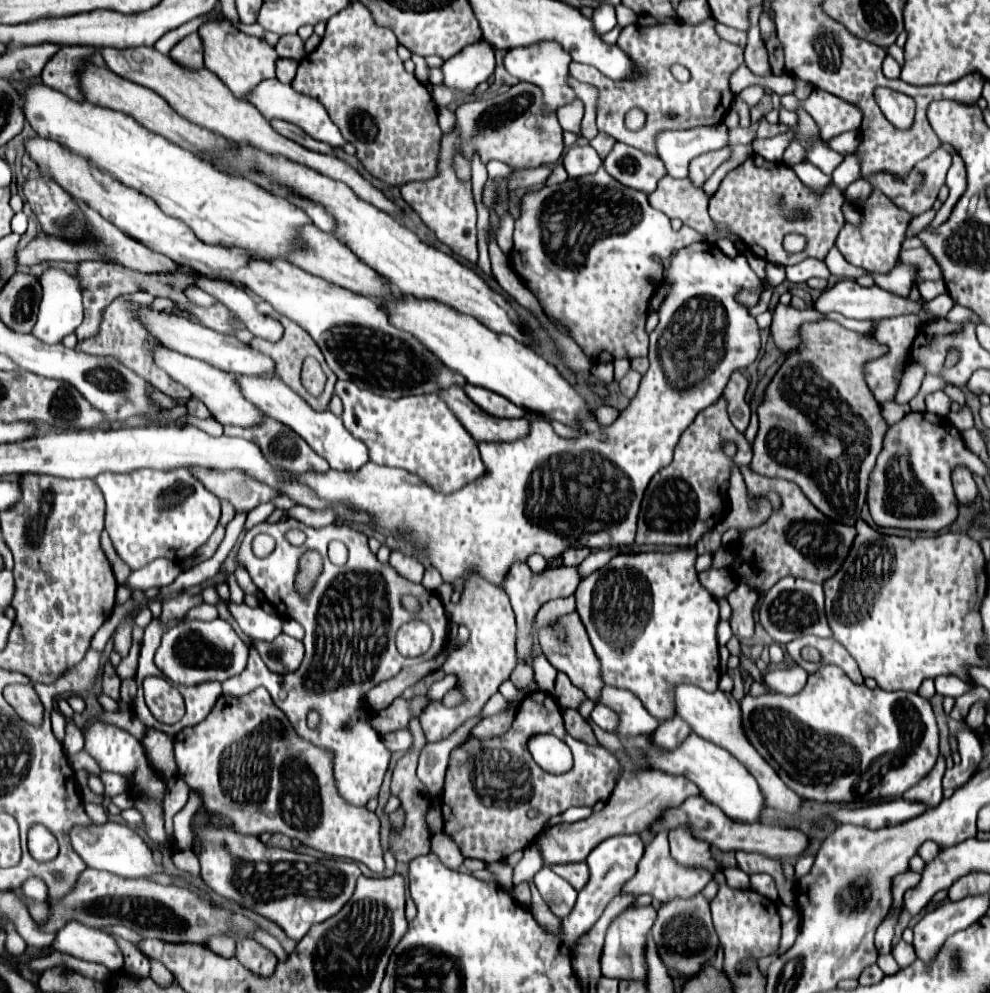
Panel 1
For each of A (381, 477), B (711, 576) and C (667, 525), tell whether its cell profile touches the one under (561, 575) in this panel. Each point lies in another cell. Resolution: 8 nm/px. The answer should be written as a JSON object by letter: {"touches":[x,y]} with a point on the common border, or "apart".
{"A":{"touches":[508,568]},"B":"apart","C":"apart"}

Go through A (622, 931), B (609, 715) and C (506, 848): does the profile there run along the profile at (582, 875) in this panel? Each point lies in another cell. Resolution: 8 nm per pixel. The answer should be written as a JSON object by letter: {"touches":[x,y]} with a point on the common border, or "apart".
{"A":"apart","B":"apart","C":"apart"}

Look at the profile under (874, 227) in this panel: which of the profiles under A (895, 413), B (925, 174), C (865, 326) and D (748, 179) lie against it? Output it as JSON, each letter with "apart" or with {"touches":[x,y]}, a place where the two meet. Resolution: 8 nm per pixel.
{"A":"apart","B":{"touches":[893,202]},"C":"apart","D":{"touches":[838,233]}}

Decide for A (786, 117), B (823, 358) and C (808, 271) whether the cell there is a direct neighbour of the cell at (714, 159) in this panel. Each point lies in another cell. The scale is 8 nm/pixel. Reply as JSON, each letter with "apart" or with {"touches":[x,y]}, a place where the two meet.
{"A":"apart","B":"apart","C":"apart"}

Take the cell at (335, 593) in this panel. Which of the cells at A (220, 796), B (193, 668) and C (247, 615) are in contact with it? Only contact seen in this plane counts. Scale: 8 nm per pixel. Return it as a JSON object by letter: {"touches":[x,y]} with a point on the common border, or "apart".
{"A":{"touches":[279,709]},"B":{"touches":[243,668]},"C":{"touches":[279,614]}}

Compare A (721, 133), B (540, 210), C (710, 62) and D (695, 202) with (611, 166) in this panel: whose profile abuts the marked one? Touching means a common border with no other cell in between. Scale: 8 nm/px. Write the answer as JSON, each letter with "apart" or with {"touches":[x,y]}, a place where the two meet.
{"A":{"touches":[663,163]},"B":{"touches":[622,183]},"C":{"touches":[636,147]},"D":{"touches":[657,184]}}

